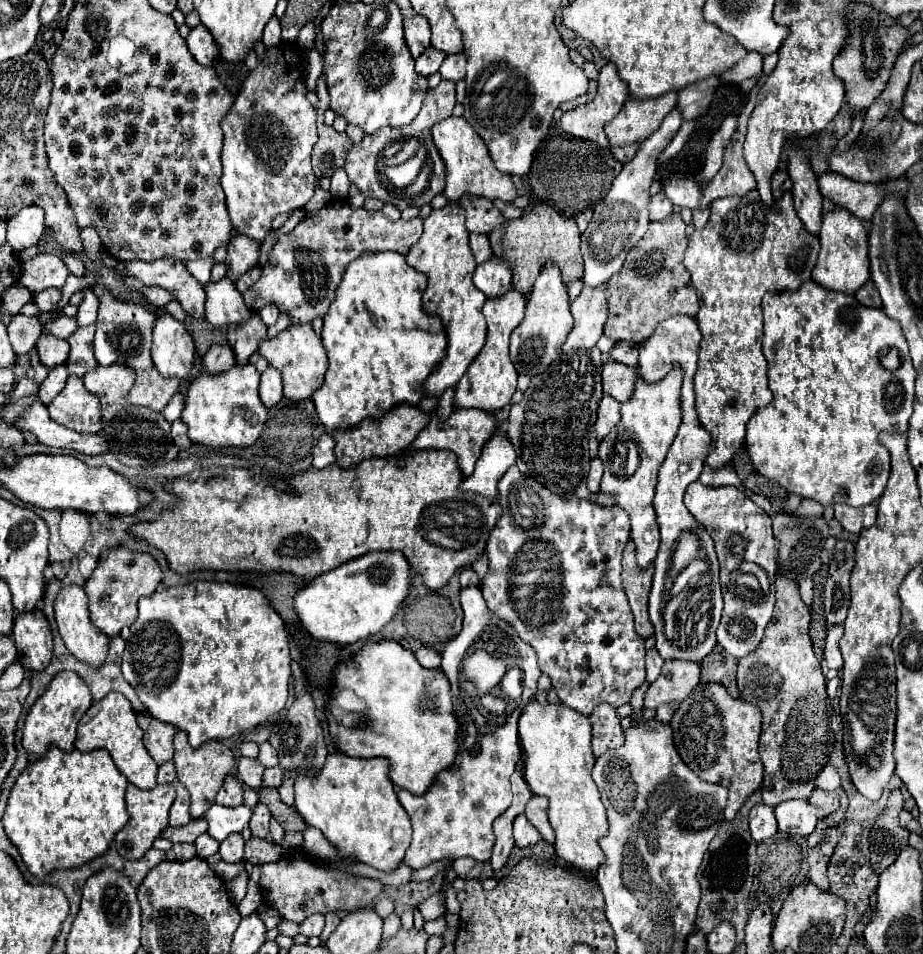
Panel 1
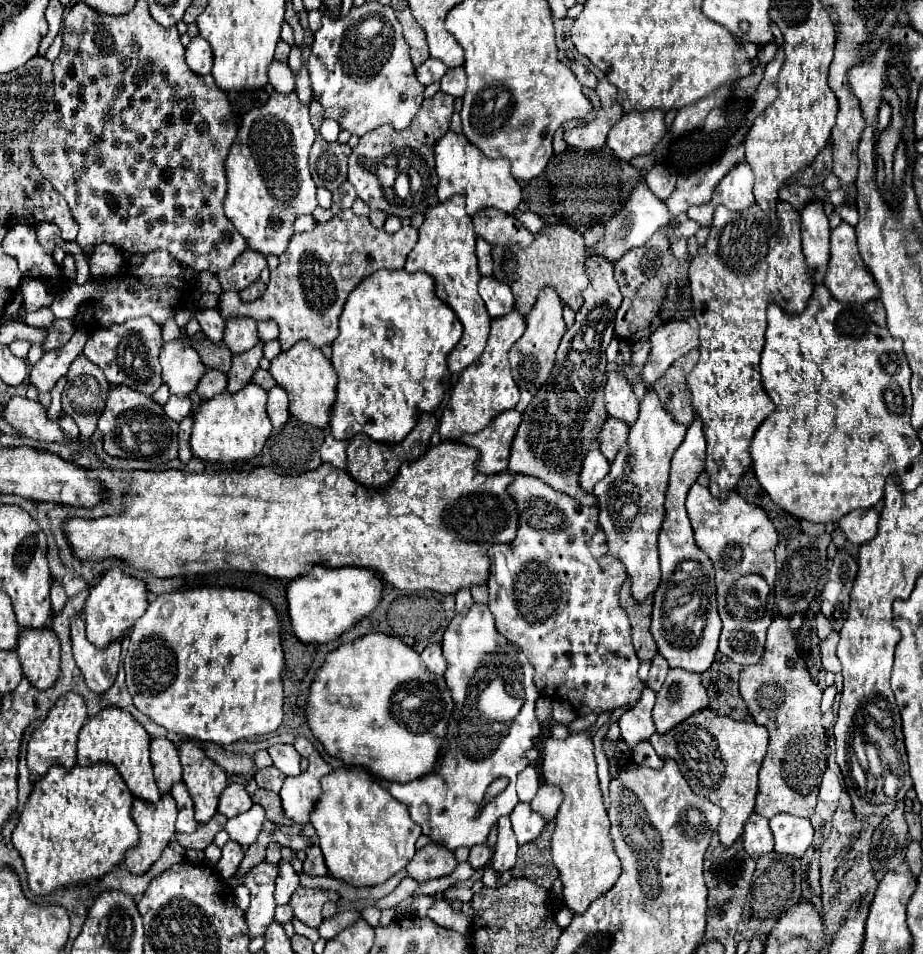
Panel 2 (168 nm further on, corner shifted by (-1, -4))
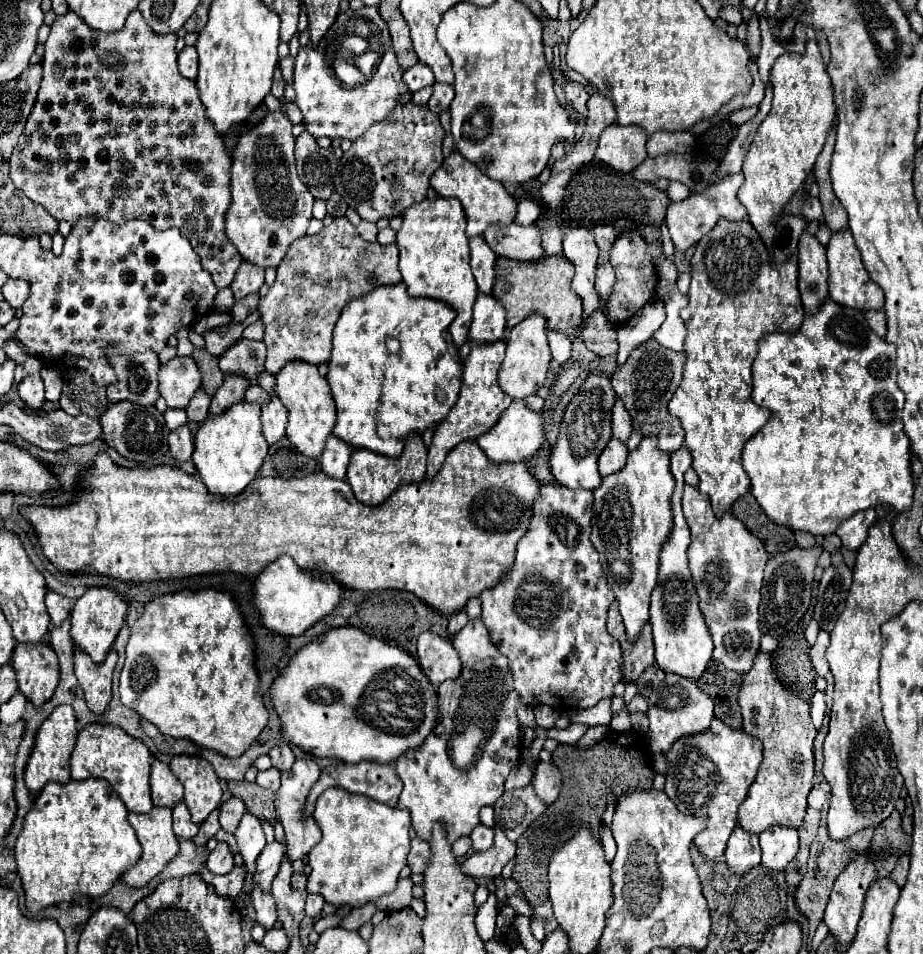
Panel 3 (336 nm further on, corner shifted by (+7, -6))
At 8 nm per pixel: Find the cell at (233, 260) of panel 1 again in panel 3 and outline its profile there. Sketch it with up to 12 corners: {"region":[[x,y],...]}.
{"region":[[241,262],[231,284],[235,300],[259,292],[265,270]]}

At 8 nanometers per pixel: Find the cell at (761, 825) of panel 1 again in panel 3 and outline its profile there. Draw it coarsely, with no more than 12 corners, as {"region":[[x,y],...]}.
{"region":[[737,826],[725,862],[743,876],[761,864],[759,838]]}

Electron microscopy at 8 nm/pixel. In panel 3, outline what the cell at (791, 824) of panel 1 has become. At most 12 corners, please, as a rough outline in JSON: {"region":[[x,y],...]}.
{"region":[[771,826],[759,834],[761,864],[785,870],[799,850],[793,828]]}

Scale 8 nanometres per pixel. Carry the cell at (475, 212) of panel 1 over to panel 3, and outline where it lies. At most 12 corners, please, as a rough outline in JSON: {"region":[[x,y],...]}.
{"region":[[537,226],[489,228],[483,238],[499,256],[541,262]]}

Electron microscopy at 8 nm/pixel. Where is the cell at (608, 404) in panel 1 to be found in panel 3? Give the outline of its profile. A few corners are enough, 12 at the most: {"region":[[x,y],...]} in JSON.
{"region":[[611,438],[599,456],[601,476],[625,466],[627,446]]}

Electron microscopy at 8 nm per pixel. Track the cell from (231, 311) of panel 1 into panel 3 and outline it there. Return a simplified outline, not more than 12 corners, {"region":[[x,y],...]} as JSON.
{"region":[[241,338],[219,358],[225,374],[257,384],[265,342]]}

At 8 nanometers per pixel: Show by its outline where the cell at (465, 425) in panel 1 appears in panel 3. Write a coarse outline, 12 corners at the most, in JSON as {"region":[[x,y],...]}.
{"region":[[513,400],[477,438],[493,462],[521,462],[547,444],[541,412]]}

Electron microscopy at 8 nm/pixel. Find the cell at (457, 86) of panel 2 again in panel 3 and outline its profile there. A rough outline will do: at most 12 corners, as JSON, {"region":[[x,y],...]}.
{"region":[[433,84],[427,108],[441,114],[455,94],[449,84]]}

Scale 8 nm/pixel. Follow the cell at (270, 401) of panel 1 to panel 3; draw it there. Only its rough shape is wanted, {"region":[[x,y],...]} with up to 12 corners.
{"region":[[277,396],[261,408],[269,446],[285,436],[287,408]]}

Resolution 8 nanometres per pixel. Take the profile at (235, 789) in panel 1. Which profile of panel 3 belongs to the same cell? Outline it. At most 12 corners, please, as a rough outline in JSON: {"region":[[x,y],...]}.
{"region":[[239,798],[221,804],[221,828],[235,832],[245,804]]}

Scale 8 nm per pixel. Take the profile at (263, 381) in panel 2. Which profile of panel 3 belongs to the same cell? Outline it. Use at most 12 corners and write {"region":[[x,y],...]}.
{"region":[[255,384],[255,388],[247,388],[245,400],[267,404],[269,394]]}

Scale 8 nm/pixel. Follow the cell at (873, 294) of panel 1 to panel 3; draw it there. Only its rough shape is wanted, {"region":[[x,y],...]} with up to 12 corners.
{"region":[[883,310],[865,312],[871,330],[885,338],[887,318]]}

